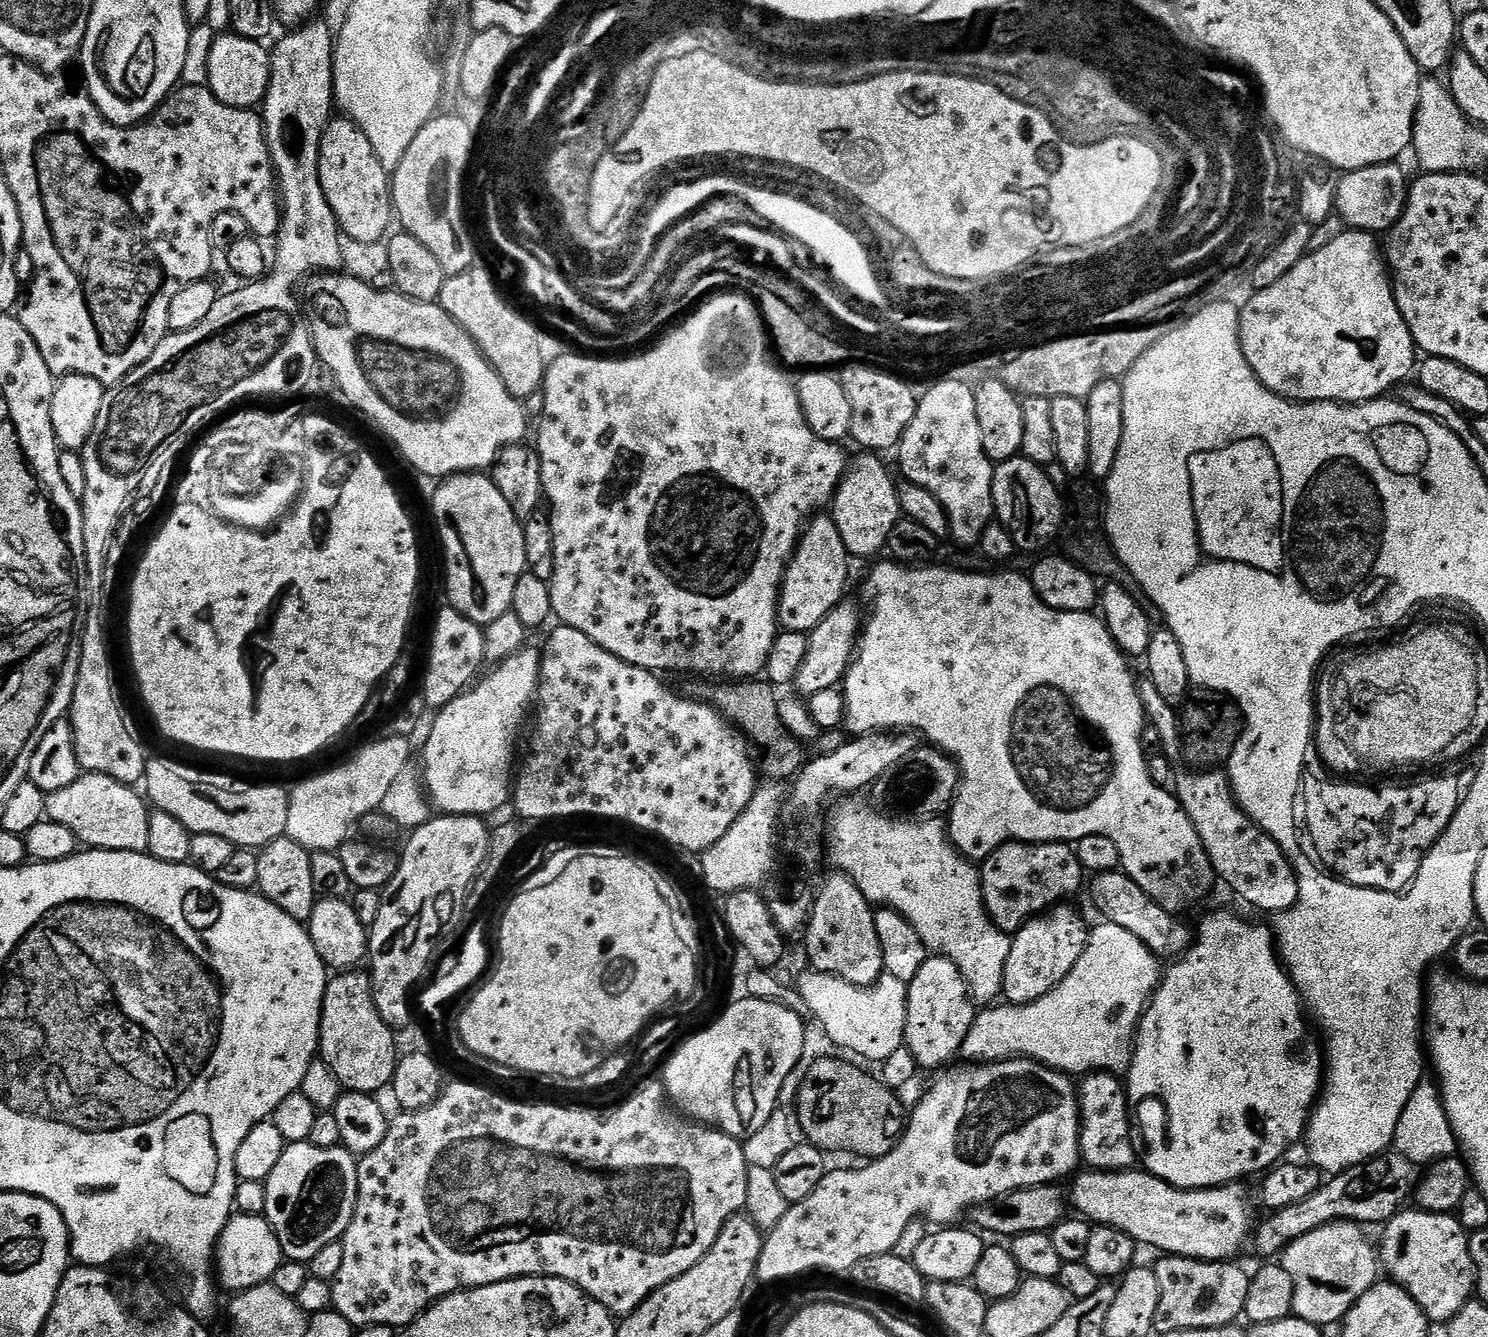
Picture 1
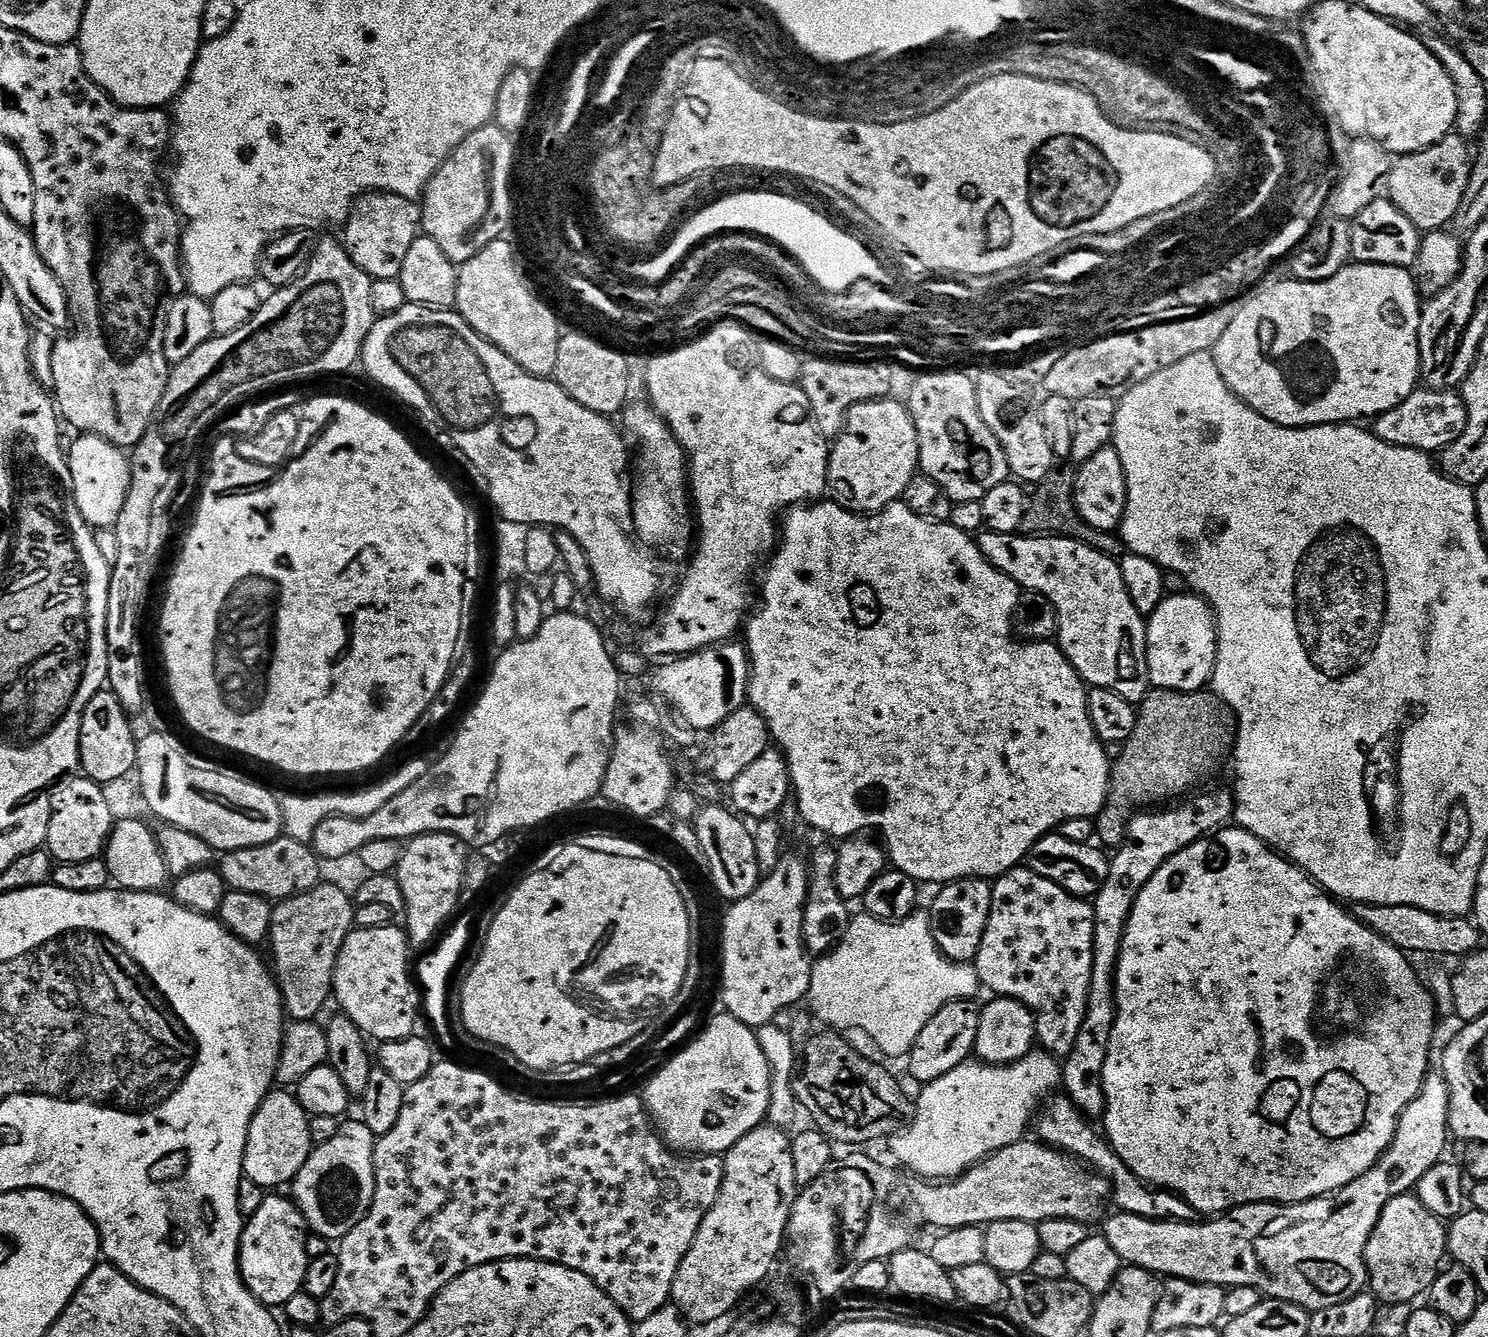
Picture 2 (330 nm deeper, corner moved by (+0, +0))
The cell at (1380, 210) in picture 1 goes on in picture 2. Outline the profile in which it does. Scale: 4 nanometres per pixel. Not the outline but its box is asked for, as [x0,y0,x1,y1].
[1386,134,1470,233]

